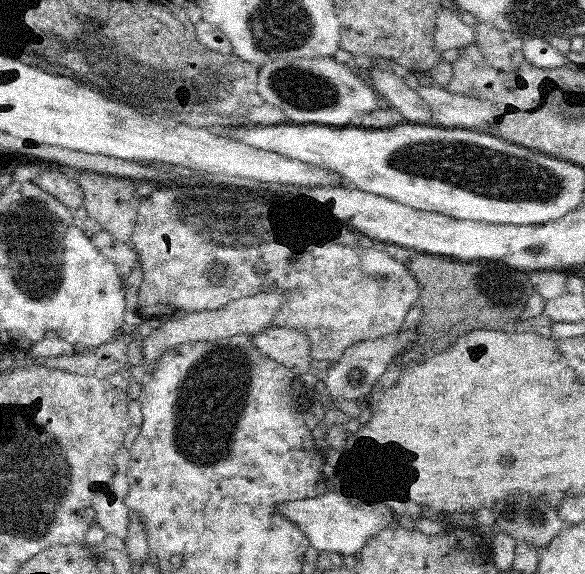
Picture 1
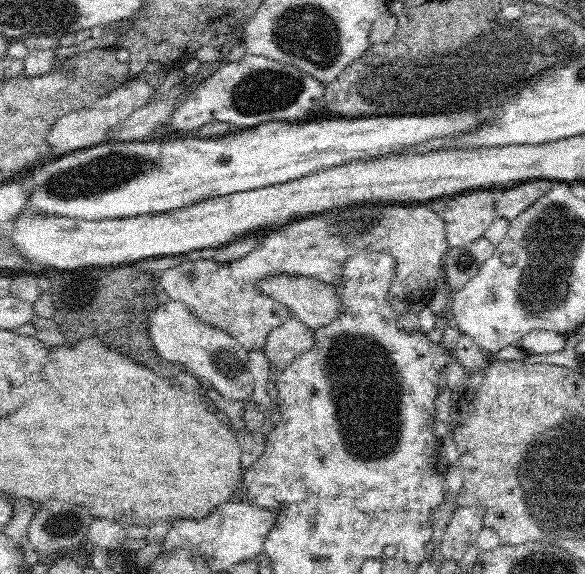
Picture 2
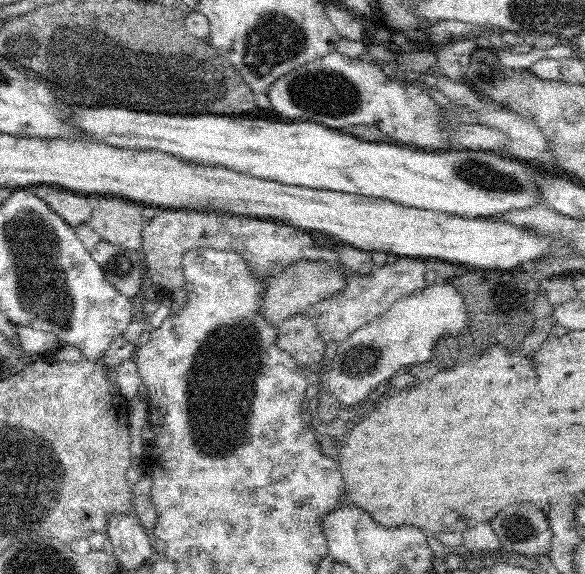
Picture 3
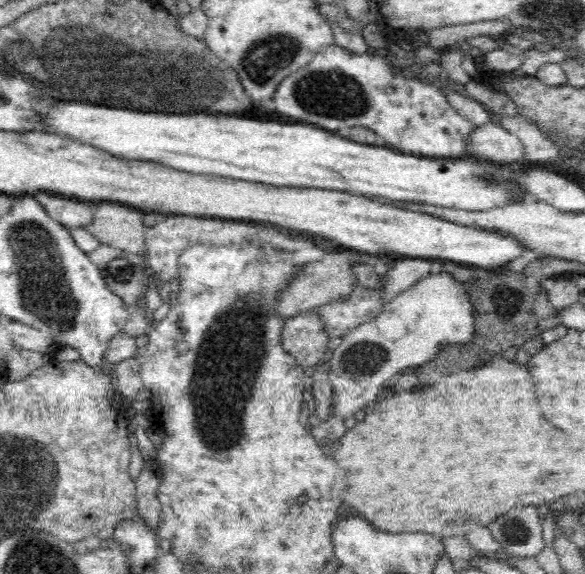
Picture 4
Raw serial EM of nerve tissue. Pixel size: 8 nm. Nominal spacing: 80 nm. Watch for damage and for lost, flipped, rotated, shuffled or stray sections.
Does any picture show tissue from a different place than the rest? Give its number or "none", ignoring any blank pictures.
none

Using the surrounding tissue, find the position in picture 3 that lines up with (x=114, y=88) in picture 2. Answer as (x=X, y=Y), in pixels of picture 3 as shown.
(x=470, y=88)

